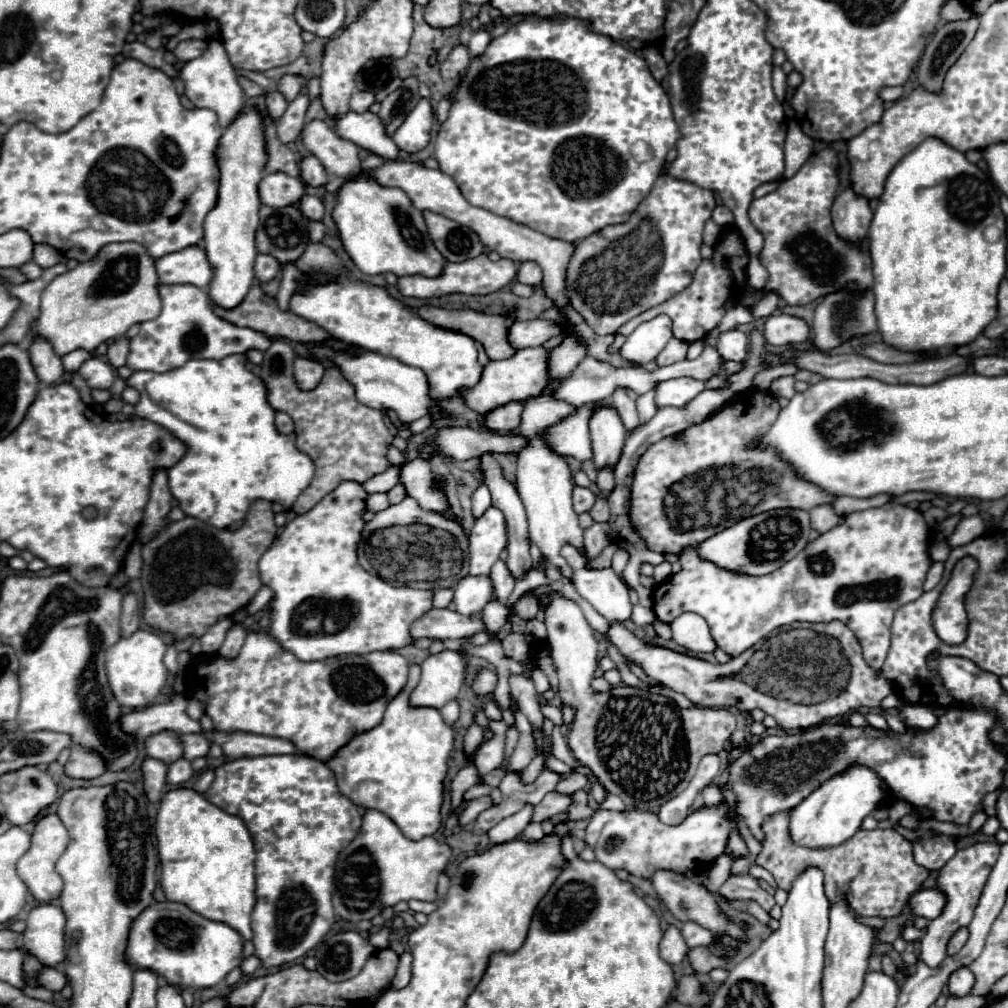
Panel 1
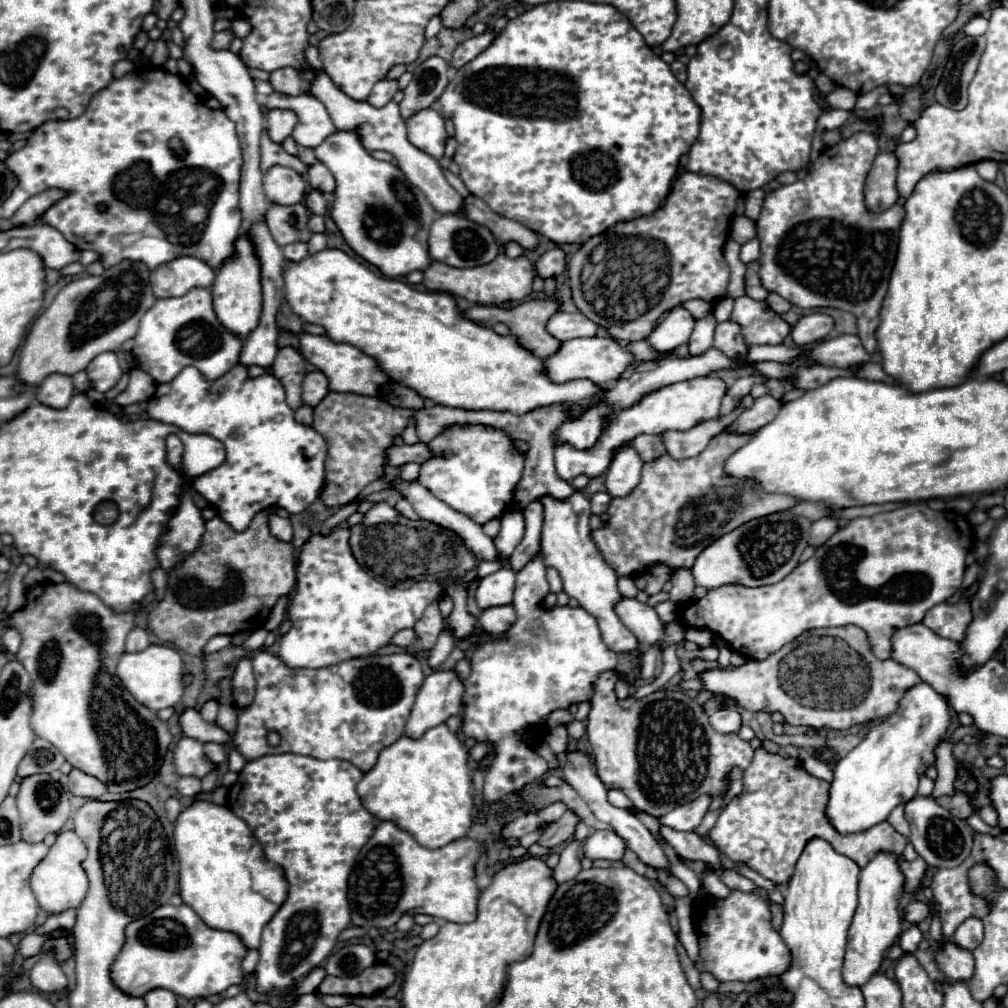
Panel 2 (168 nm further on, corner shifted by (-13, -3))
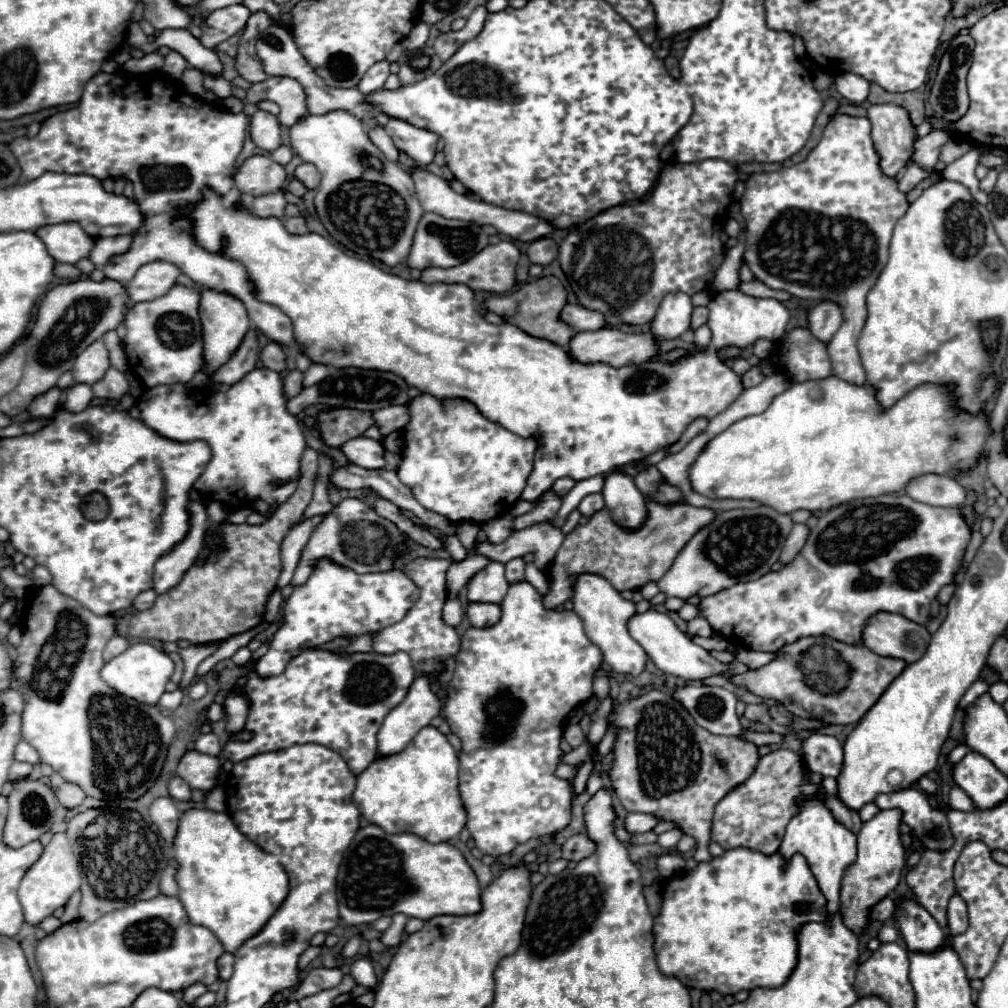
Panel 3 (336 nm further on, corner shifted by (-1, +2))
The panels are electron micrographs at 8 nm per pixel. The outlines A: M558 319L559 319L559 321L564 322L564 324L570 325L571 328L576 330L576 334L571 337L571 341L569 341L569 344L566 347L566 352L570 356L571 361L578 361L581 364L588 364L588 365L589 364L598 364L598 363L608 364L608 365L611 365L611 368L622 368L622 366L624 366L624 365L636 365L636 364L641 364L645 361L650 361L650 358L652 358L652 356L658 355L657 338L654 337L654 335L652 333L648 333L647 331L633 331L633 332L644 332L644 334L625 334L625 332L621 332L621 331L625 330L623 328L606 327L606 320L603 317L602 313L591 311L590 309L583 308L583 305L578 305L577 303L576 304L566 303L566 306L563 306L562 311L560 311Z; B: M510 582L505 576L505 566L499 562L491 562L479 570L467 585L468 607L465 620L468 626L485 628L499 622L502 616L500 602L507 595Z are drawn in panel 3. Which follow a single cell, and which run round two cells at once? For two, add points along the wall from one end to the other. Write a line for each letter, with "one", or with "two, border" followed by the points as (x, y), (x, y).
A: two, border (605, 327), (590, 330), (576, 332)
B: two, border (469, 603), (477, 601), (499, 604)

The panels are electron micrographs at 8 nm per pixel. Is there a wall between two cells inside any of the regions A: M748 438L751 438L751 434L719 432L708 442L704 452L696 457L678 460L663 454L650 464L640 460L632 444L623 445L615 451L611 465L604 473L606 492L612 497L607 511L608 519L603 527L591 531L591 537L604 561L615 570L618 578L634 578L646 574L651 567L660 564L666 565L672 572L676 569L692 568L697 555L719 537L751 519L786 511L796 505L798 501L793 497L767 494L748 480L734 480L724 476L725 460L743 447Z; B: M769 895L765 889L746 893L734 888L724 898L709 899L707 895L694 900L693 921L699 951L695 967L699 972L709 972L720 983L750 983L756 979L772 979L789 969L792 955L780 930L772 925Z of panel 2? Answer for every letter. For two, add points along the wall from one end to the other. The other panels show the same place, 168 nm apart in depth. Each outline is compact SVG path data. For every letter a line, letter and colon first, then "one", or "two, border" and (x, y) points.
A: two, border (644, 463), (641, 468), (640, 480), (632, 491), (625, 496), (614, 496), (612, 498)
B: one

